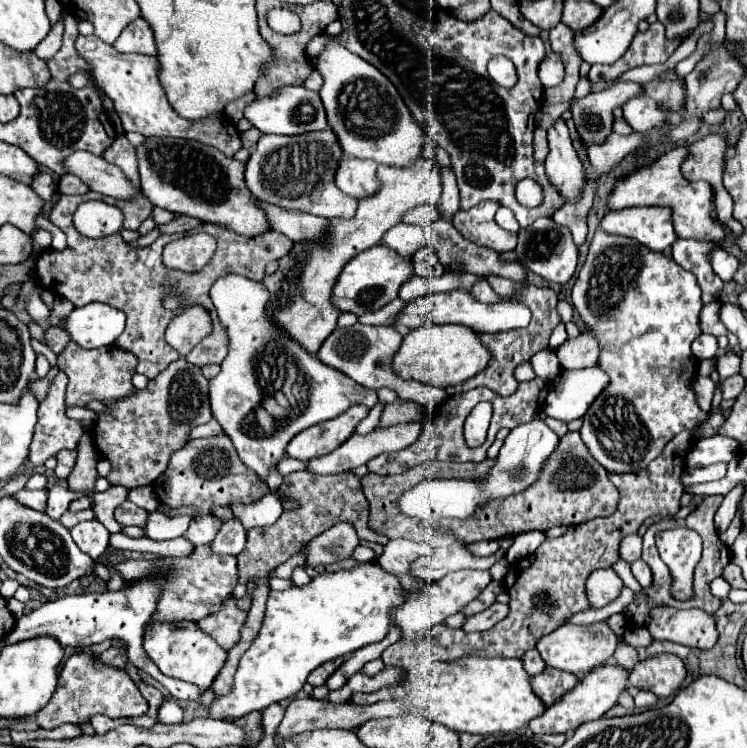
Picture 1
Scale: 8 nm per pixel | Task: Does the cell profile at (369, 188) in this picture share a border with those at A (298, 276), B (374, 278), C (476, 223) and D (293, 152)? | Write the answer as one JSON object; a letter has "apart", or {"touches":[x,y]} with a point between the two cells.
{"A":{"touches":[378,189]},"B":"apart","C":"apart","D":{"touches":[337,185]}}

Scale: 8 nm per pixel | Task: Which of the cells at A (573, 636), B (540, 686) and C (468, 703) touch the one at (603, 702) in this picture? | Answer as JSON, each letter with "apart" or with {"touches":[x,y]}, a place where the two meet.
{"A":{"touches":[592,669]},"B":{"touches":[564,693]},"C":{"touches":[537,717]}}

